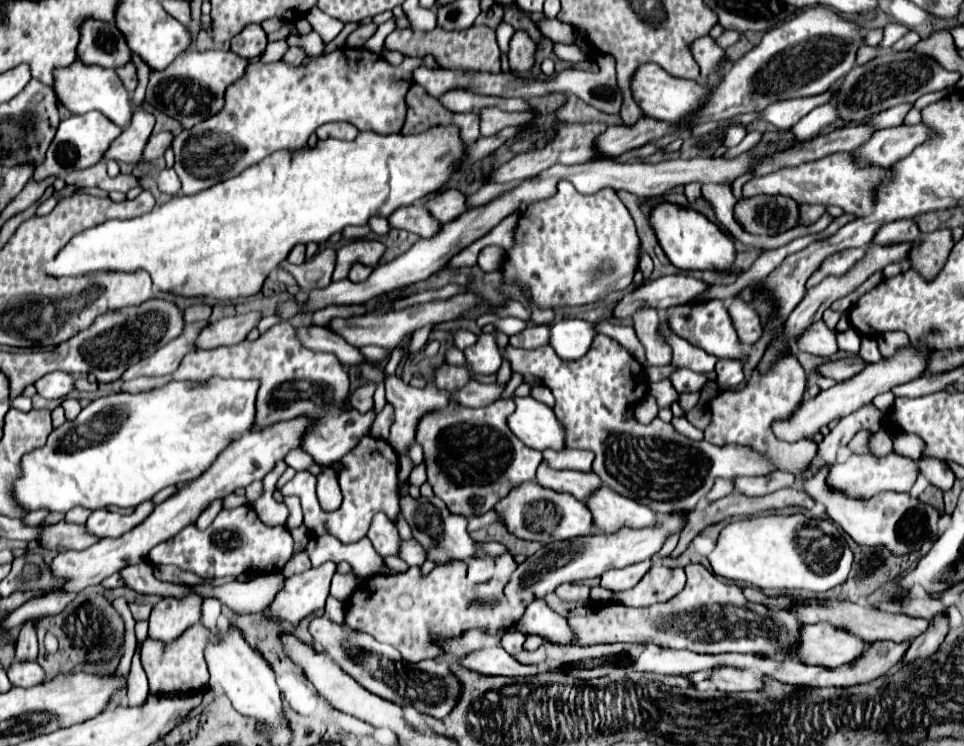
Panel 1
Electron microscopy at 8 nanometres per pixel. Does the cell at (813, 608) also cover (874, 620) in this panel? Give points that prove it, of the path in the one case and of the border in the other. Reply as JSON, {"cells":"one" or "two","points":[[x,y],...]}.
{"cells":"one","points":[[844,615]]}

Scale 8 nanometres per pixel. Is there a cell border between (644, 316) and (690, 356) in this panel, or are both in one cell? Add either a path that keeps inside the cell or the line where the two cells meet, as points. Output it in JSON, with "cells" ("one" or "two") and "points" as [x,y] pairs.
{"cells":"two","points":[[664,320],[662,324],[660,324],[660,330],[662,331],[664,338],[666,338],[667,343],[671,346],[672,349],[671,364]]}

